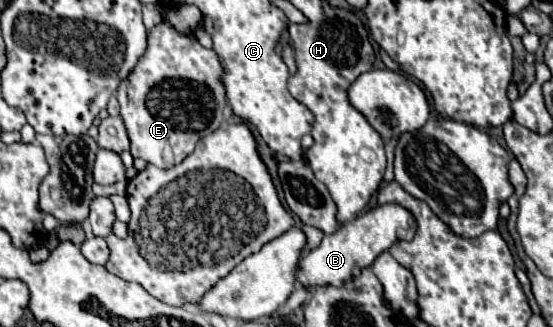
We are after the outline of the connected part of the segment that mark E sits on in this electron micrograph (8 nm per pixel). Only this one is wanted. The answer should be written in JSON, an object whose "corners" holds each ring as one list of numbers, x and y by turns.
{"corners":[[166,20,148,30,144,58,136,62,136,70,124,80,126,104,120,106,120,116,132,142,132,156,158,168,172,168,182,162,196,142,212,134,224,120,228,100,222,76,220,56,212,48,204,48,194,36,178,32]]}

